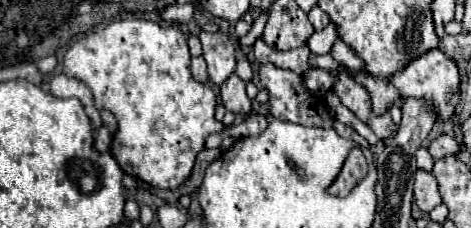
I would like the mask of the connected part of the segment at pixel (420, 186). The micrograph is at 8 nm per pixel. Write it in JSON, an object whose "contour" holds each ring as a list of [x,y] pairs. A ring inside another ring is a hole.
{"contour":[[[425,170],[415,172],[415,204],[423,212],[431,212],[437,204],[441,204],[437,180],[433,178],[431,172],[425,172]]]}

